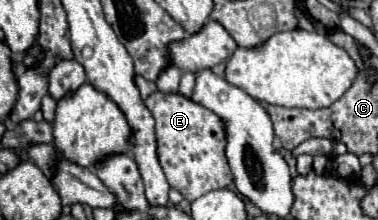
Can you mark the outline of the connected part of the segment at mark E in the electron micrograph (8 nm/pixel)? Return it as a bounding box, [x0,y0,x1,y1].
[146,92,232,202]

